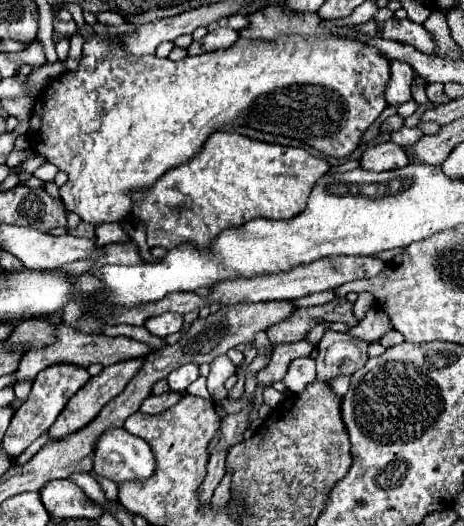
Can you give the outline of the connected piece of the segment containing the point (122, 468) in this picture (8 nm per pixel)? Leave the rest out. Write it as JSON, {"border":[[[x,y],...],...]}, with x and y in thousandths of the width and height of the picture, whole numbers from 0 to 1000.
{"border":[[[241,814],[207,837],[203,897],[224,909],[254,920],[267,913],[315,913],[315,905],[328,905],[332,886],[323,848],[267,814]]]}

